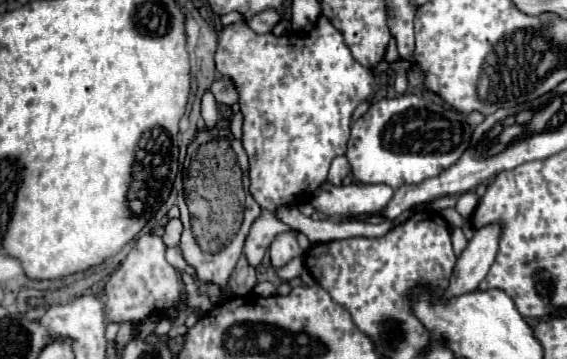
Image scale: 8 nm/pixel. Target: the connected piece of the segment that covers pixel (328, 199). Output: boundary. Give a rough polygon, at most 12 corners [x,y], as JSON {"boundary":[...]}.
{"boundary":[[323,183],[311,205],[329,219],[383,213],[387,185]]}

